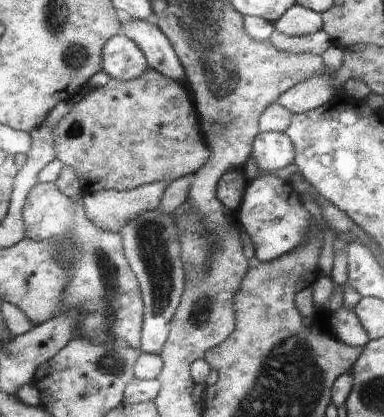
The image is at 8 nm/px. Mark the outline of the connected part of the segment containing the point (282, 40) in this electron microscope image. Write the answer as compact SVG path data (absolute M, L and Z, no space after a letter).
M275 29L269 39L279 50L290 53L313 53L319 56L332 43L324 29L303 36L291 36Z

